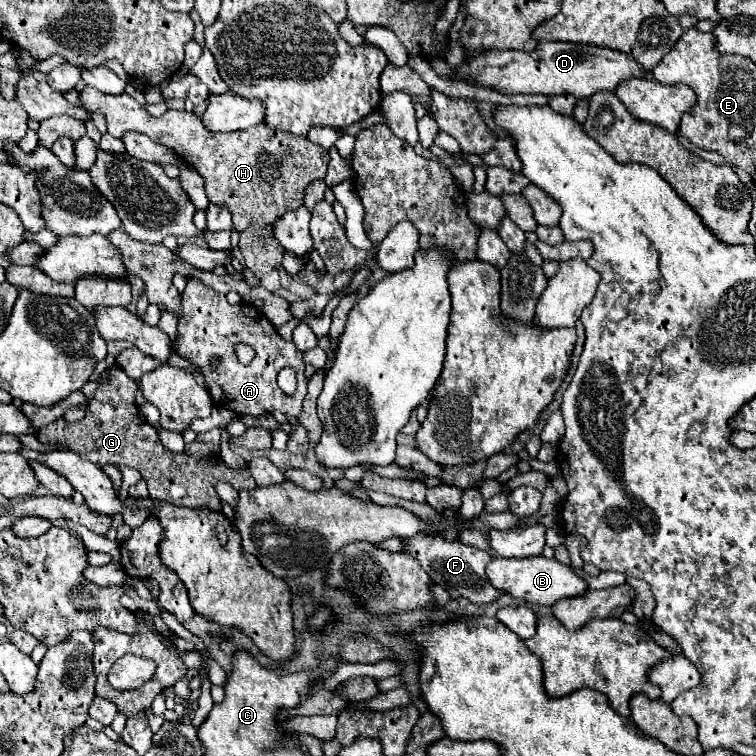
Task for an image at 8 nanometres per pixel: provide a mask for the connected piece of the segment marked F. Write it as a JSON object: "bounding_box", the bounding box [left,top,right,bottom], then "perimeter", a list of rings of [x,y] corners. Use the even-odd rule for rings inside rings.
{"bounding_box":[404,535,500,603],"perimeter":[[[414,535],[414,539],[404,539],[404,553],[412,555],[420,561],[422,569],[430,575],[434,583],[448,591],[458,591],[462,597],[472,603],[490,603],[500,597],[486,577],[486,565],[490,563],[490,553],[472,545],[464,545],[460,541],[448,541],[438,535]]]}

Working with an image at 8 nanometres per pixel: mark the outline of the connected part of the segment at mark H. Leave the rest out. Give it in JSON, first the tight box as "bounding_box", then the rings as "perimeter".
{"bounding_box":[80,87,330,231],"perimeter":[[[84,87],[80,93],[80,101],[88,113],[102,113],[108,125],[108,133],[112,137],[122,137],[126,131],[138,131],[148,135],[152,141],[162,143],[170,147],[178,157],[182,157],[190,167],[194,167],[204,177],[204,187],[210,203],[224,205],[232,213],[232,223],[236,231],[248,231],[248,229],[264,229],[272,225],[276,219],[280,219],[286,211],[298,209],[304,203],[304,191],[308,183],[316,179],[324,179],[326,167],[330,161],[330,155],[324,147],[310,143],[306,137],[288,135],[284,131],[270,129],[268,125],[260,123],[256,127],[250,127],[246,131],[232,131],[232,133],[212,133],[208,131],[200,117],[190,115],[186,111],[174,111],[168,109],[160,117],[152,117],[146,113],[146,109],[134,101],[128,93],[120,95],[106,95],[102,91],[96,91],[94,87]]]}

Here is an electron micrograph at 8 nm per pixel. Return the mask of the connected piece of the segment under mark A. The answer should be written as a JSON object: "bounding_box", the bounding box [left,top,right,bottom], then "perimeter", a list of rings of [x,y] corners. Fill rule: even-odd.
{"bounding_box":[178,277,306,417],"perimeter":[[[190,277],[186,283],[186,291],[182,293],[182,309],[184,317],[178,319],[178,355],[202,369],[208,393],[216,407],[230,409],[238,415],[262,415],[272,411],[280,411],[292,417],[300,415],[302,401],[306,397],[302,351],[298,351],[292,341],[284,341],[260,309],[248,303],[230,305],[226,295],[220,297],[214,289],[206,287],[196,277]],[[238,343],[250,345],[256,351],[250,365],[238,363]],[[282,367],[292,367],[296,371],[298,387],[292,395],[284,395],[276,385],[276,375]]]}

